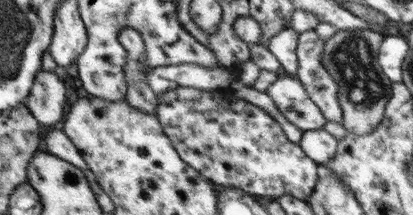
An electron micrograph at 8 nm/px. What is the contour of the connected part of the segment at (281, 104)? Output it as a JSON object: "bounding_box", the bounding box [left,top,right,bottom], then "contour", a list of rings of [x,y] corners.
{"bounding_box":[265,72,326,132],"contour":[[[282,72],[265,92],[273,99],[281,114],[301,132],[324,128],[326,118],[309,98],[297,76]]]}

